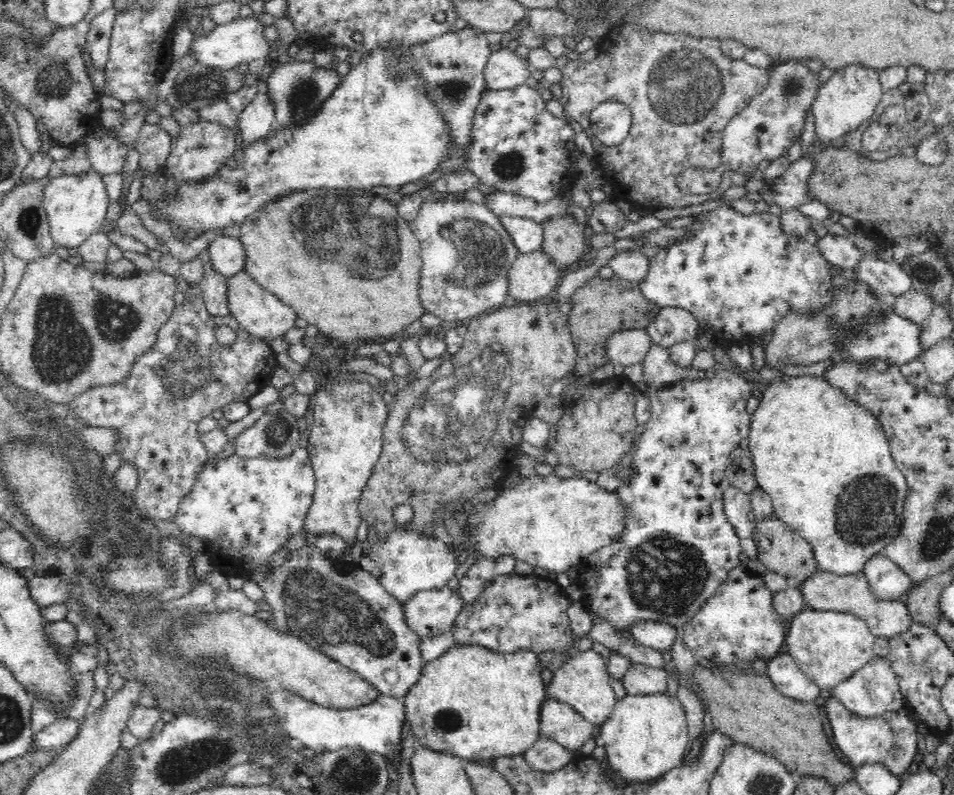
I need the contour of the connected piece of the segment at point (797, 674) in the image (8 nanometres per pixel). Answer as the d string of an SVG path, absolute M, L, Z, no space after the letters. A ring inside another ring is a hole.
M783 651L767 664L767 675L784 696L798 702L818 703L820 687L799 667L788 652Z

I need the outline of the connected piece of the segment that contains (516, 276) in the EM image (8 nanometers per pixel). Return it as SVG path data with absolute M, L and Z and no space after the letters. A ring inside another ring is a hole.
M542 249L530 254L519 253L507 270L510 299L526 303L554 297L562 276L563 272Z

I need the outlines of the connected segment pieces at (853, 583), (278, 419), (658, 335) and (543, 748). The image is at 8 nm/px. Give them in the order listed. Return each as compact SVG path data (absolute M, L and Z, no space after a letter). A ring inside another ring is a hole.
M820 569L816 575L806 580L806 584L802 587L805 605L809 605L812 610L853 614L867 622L871 633L878 638L890 639L896 634L908 632L915 622L906 602L884 601L877 598L871 592L868 579L863 571L840 576Z
M286 409L280 412L265 412L261 418L251 427L246 428L234 439L235 453L250 458L258 457L284 457L304 441L302 432L298 429L296 416L290 414Z
M664 307L662 312L646 328L660 348L670 348L675 344L698 336L701 322L694 313L680 307Z
M541 736L522 756L534 770L554 772L566 766L574 758L574 752L564 749L548 737Z

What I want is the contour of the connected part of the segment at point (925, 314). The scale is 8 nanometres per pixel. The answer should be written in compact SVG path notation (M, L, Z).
M913 288L906 294L896 295L894 310L897 316L920 325L926 318L930 318L936 305L934 297L929 292L918 292Z

